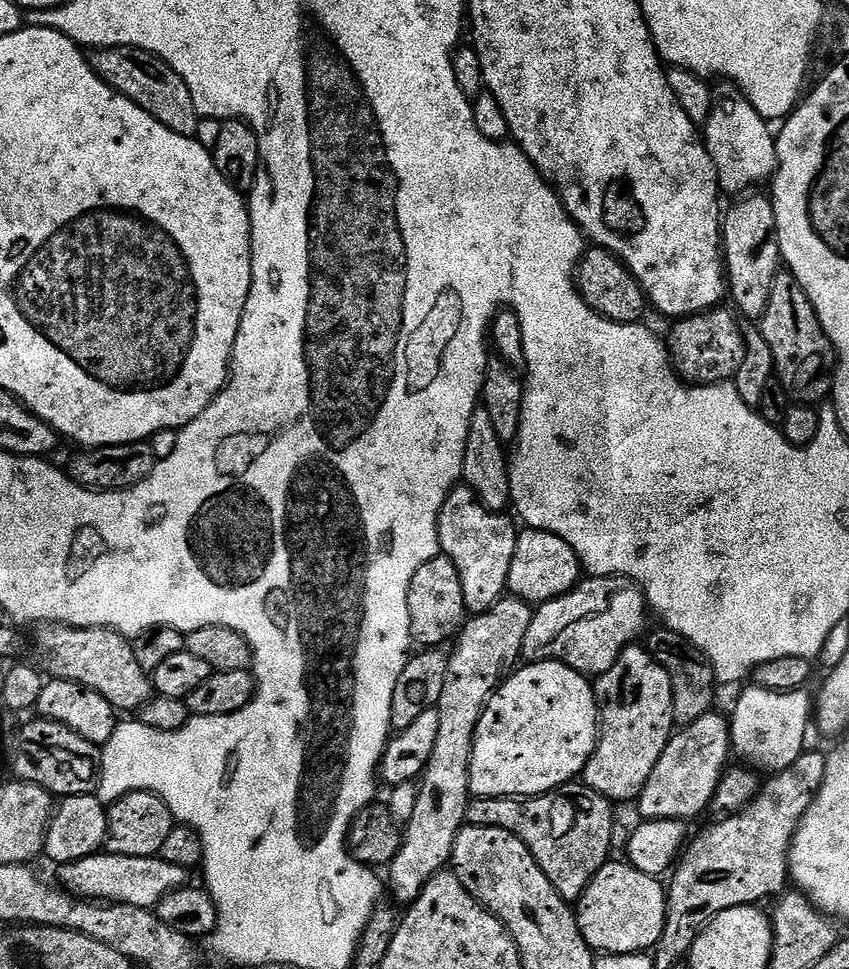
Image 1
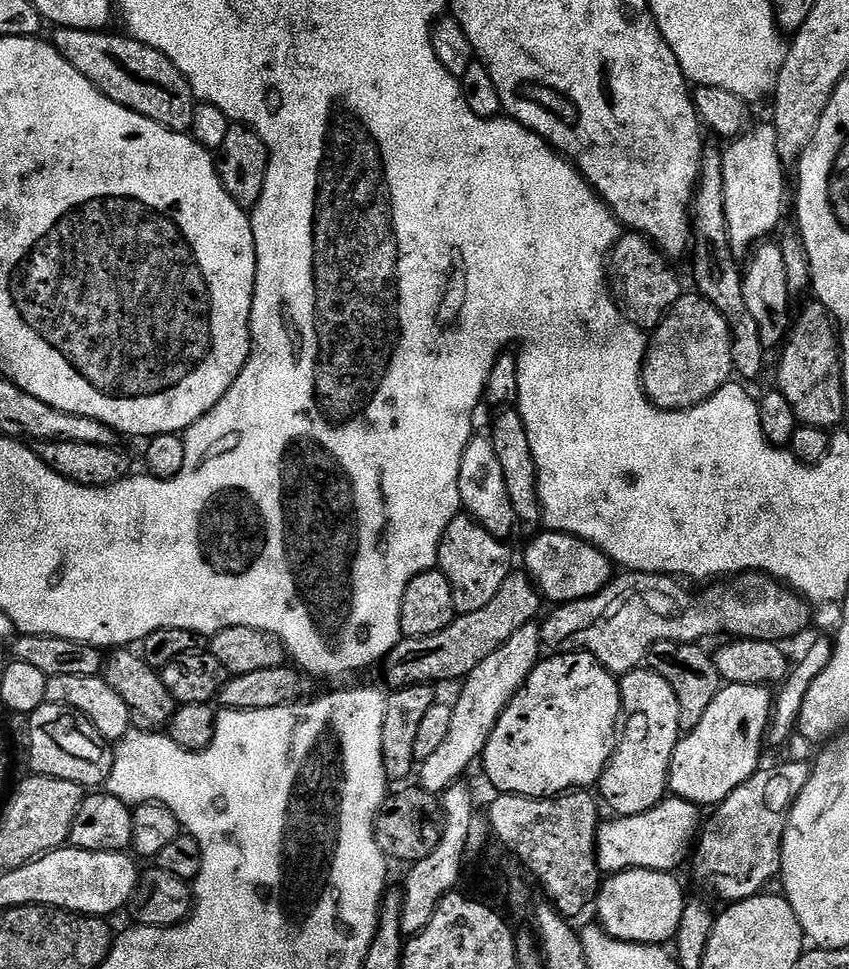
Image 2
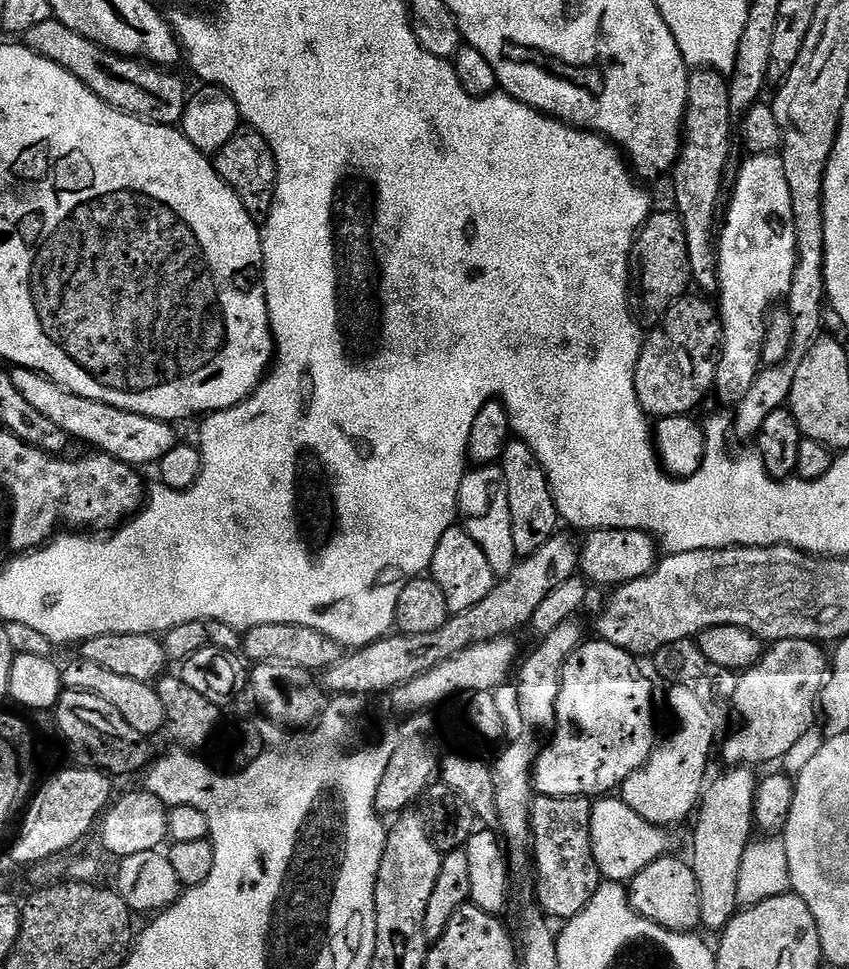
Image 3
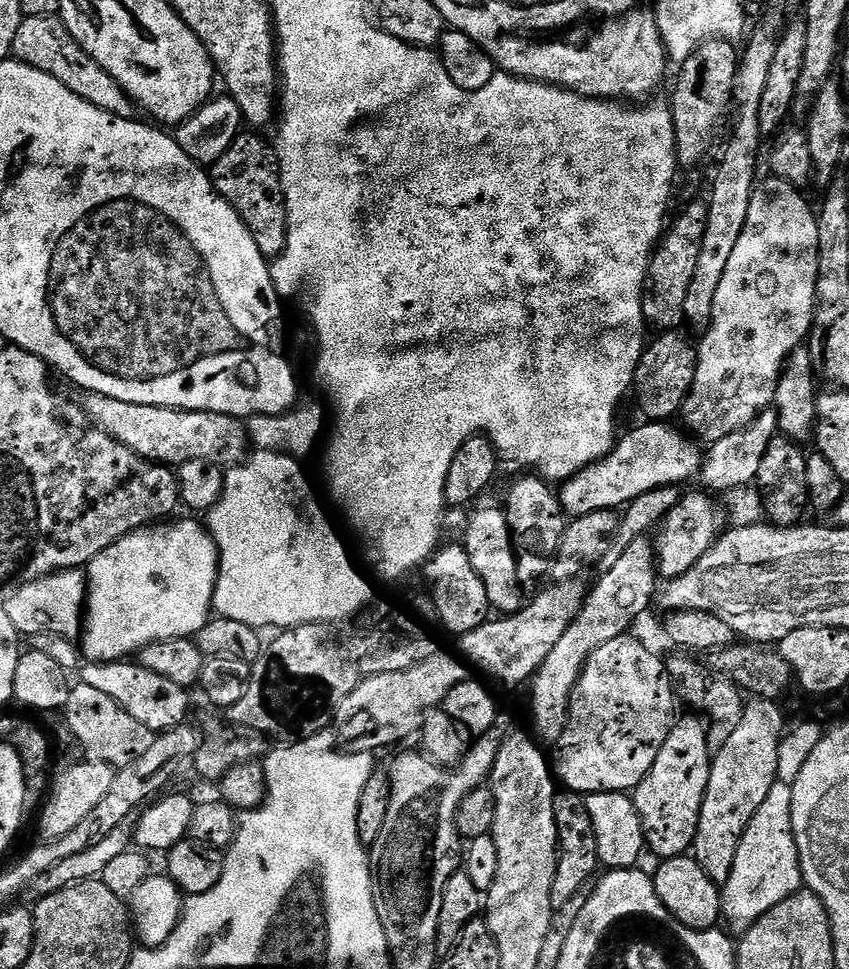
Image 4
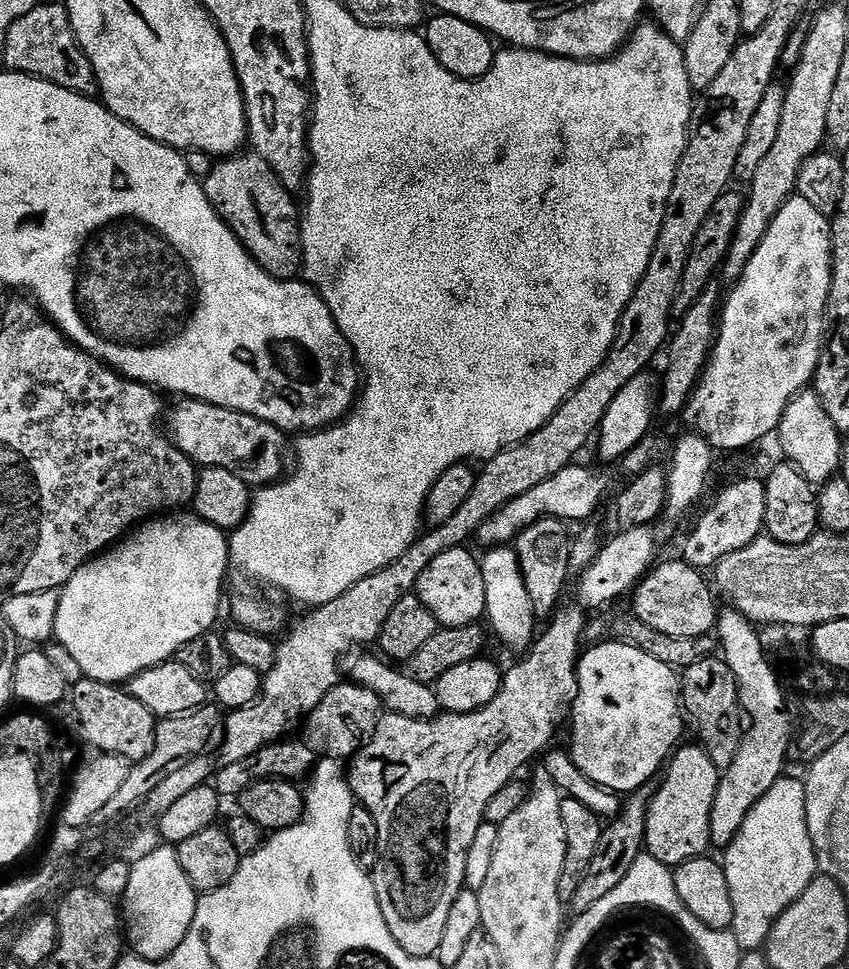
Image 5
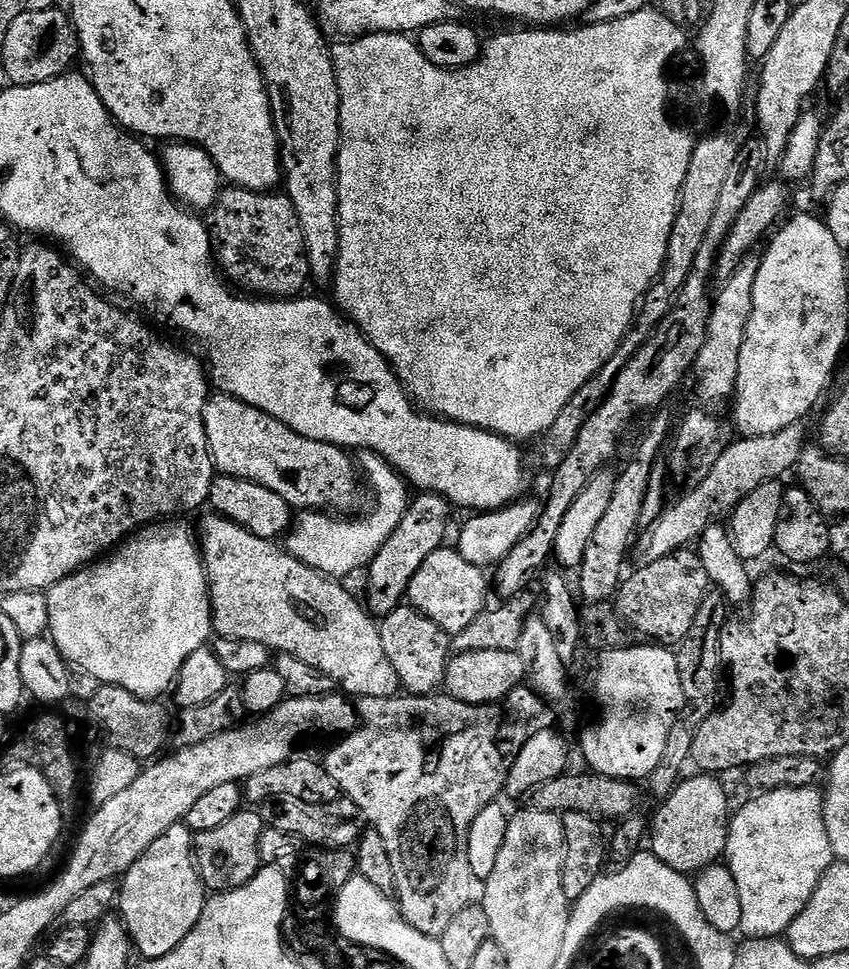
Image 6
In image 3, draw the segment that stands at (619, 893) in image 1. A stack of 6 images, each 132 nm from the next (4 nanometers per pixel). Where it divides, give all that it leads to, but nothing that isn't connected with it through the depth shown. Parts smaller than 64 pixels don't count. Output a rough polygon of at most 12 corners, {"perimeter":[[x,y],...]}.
{"perimeter":[[658,857],[630,881],[639,916],[672,932],[701,927],[691,863]]}

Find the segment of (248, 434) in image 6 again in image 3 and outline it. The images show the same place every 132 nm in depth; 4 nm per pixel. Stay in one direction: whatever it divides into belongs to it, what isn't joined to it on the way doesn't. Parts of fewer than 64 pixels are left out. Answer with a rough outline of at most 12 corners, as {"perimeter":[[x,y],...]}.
{"perimeter":[[29,368],[18,394],[73,441],[155,465],[171,423],[82,398]]}

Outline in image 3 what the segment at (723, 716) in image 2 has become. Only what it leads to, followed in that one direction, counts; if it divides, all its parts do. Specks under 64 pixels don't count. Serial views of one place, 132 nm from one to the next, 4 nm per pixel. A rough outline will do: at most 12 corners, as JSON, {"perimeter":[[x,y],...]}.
{"perimeter":[[777,640],[739,673],[728,766],[780,760],[814,720],[830,660]]}

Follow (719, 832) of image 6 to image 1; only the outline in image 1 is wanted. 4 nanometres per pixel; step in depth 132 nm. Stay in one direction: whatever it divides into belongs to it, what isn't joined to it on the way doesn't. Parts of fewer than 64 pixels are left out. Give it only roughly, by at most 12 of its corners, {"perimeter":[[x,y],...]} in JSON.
{"perimeter":[[629,646],[595,681],[583,783],[635,801],[674,735],[672,679]]}

